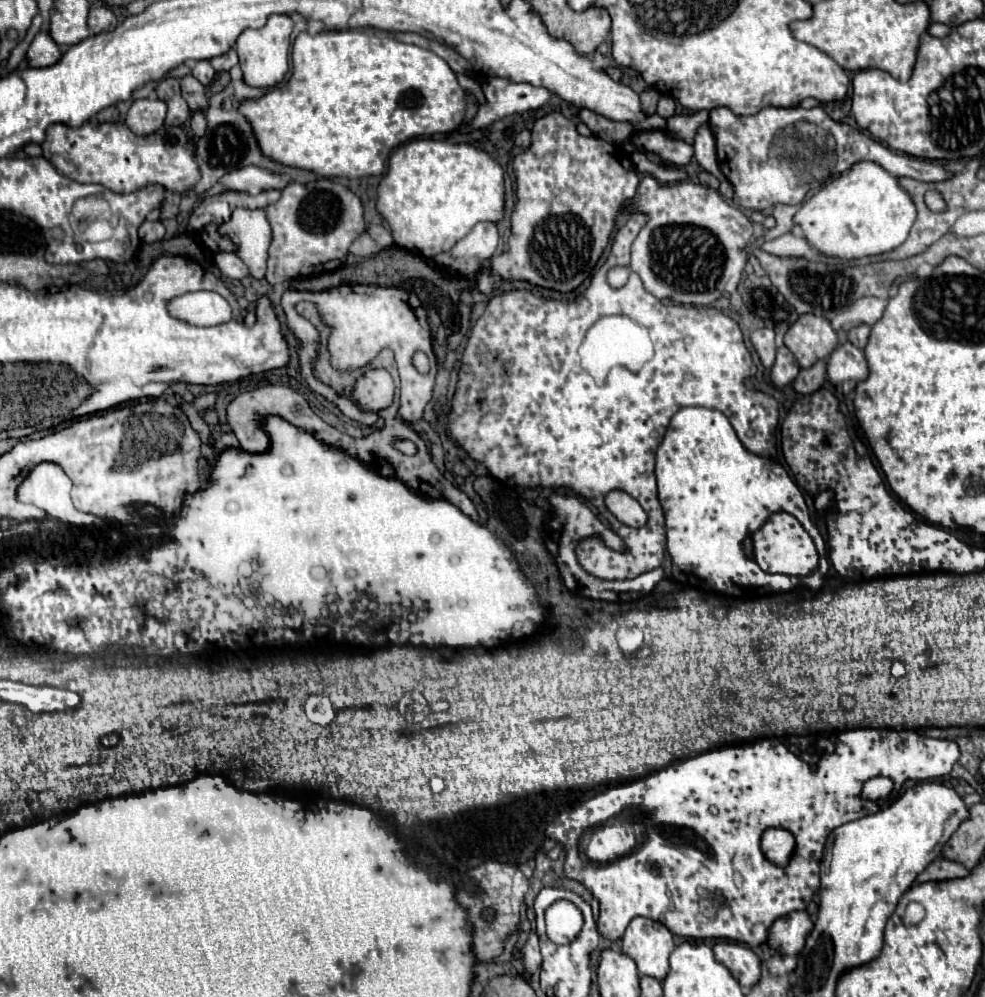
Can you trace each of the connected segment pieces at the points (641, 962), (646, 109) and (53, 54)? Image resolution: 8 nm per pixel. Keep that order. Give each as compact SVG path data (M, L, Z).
M635 917L621 937L621 947L637 963L641 975L663 981L669 973L669 955L675 949L675 941L663 923Z
M643 91L641 93L641 111L647 115L653 115L657 109L659 97L661 97L661 93L657 93L657 91Z
M39 31L33 39L33 43L29 45L27 61L31 67L51 67L61 59L61 55L63 55L63 51L51 39L51 35L47 31Z

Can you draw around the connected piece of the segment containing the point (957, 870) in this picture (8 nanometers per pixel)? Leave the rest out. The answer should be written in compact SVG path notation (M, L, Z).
M937 857L919 877L917 883L927 883L927 881L945 881L945 879L959 879L965 877L969 871L957 863L957 861L949 861L943 857Z

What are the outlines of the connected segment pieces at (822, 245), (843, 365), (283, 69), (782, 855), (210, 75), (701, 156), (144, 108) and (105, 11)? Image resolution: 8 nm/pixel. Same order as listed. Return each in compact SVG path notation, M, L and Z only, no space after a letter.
M877 163L853 165L801 205L793 221L803 229L805 241L827 257L861 259L897 249L909 235L915 221L911 197L897 185L897 179Z
M845 343L845 345L839 345L829 355L827 373L831 383L835 385L835 391L841 391L843 395L847 395L857 387L857 383L867 379L869 367L863 351L851 343Z
M273 15L269 17L267 25L261 29L245 29L237 43L237 55L239 55L239 65L243 69L245 83L249 87L261 87L261 89L271 89L277 83L281 83L289 71L289 37L291 37L293 21L287 15Z
M767 829L761 839L761 849L769 861L783 867L795 850L795 841L791 833L783 829Z
M197 61L195 63L195 67L193 67L193 77L197 79L197 81L201 81L203 85L209 85L213 79L215 79L215 69L211 67L211 63L209 61Z
M701 125L697 135L695 135L695 159L699 163L699 167L711 175L715 175L719 181L723 181L723 173L717 165L717 157L715 157L715 139L713 139L713 133L709 129L709 125Z
M137 99L133 101L125 123L133 133L147 135L159 129L159 125L163 125L165 113L167 105L161 99Z
M95 7L89 13L89 29L91 33L103 33L113 31L117 27L117 17L109 7Z

